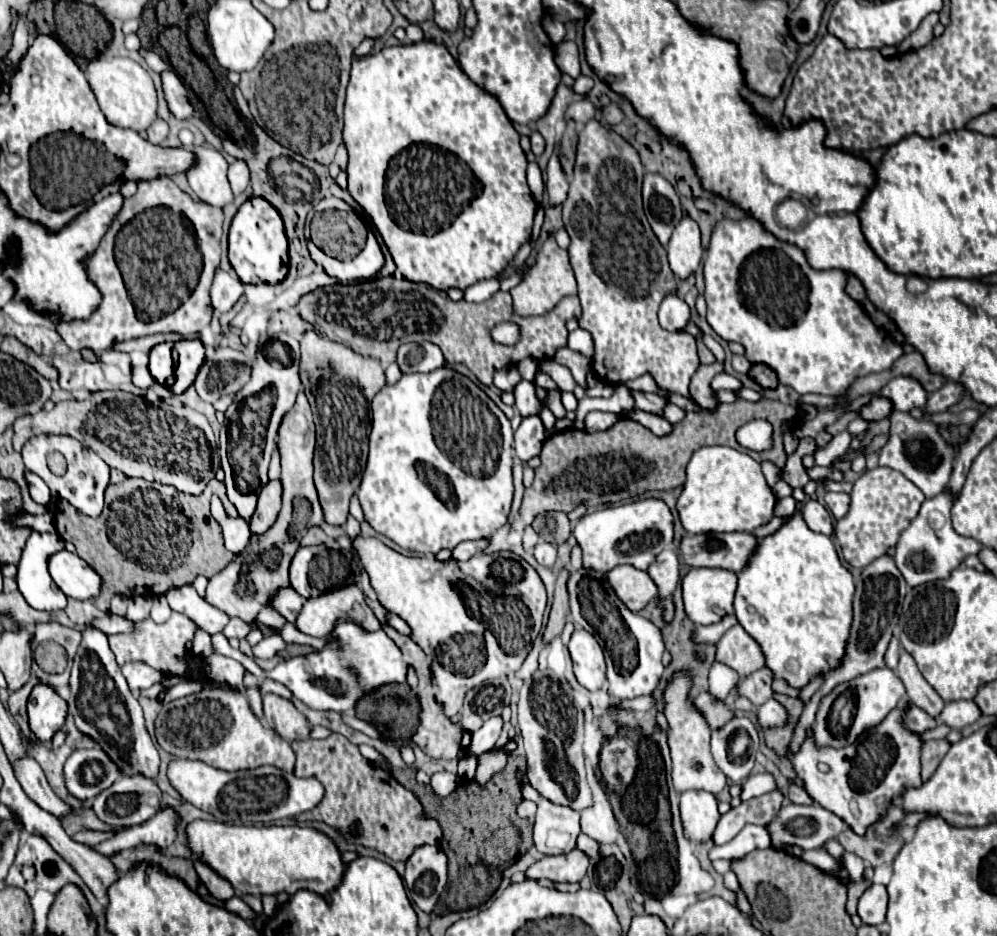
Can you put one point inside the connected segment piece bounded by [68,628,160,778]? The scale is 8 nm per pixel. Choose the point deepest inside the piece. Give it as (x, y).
(103, 707)

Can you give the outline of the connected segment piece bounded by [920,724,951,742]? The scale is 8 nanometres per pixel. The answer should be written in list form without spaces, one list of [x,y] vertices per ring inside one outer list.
[[[940,724],[934,729],[928,730],[920,735],[920,738],[923,742],[927,742],[929,740],[943,739],[946,738],[950,731],[950,727],[946,726],[945,724]]]

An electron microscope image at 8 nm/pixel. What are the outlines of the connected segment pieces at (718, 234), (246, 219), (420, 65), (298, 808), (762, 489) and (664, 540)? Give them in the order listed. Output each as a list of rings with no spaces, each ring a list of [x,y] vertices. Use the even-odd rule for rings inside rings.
[[[752,216],[742,218],[738,222],[734,220],[722,220],[716,224],[714,232],[712,232],[712,240],[710,246],[706,248],[706,256],[704,256],[704,280],[706,280],[706,302],[708,302],[708,314],[706,320],[708,324],[714,328],[714,332],[718,336],[722,336],[728,342],[740,342],[746,348],[746,358],[752,364],[766,364],[770,366],[776,374],[780,384],[794,388],[798,394],[826,394],[826,396],[836,396],[842,394],[842,390],[846,390],[846,386],[860,376],[868,376],[868,374],[878,374],[884,370],[890,370],[890,366],[902,356],[902,346],[892,342],[882,330],[878,330],[870,318],[862,312],[860,304],[854,302],[846,292],[844,292],[844,284],[846,284],[846,272],[842,270],[812,270],[810,264],[806,262],[804,254],[786,242],[776,240],[758,220],[754,220]]]
[[[250,198],[238,208],[228,234],[228,256],[232,268],[244,284],[276,284],[286,278],[288,240],[284,234],[284,222],[270,202],[264,198]]]
[[[422,40],[418,44],[384,48],[378,54],[356,58],[352,64],[344,106],[344,144],[350,154],[346,170],[348,192],[372,218],[398,270],[410,282],[424,282],[436,290],[464,290],[478,280],[500,278],[504,274],[502,270],[508,268],[520,246],[530,238],[536,212],[536,202],[526,184],[526,156],[518,138],[518,132],[506,114],[502,114],[502,106],[498,106],[490,94],[482,94],[482,90],[462,74],[446,46]],[[410,142],[430,142],[430,146],[438,146],[438,150],[458,154],[458,158],[474,170],[474,178],[478,178],[478,194],[474,194],[474,198],[466,202],[462,214],[458,214],[446,230],[438,230],[438,234],[402,230],[402,226],[394,226],[390,214],[386,214],[386,166],[390,166],[390,158],[394,158],[398,150],[404,150],[404,146],[410,146]]]
[[[198,760],[170,762],[168,778],[172,786],[184,796],[186,802],[210,812],[224,824],[254,824],[272,822],[280,818],[294,818],[312,810],[324,798],[324,786],[316,778],[298,778],[276,766],[260,766],[244,772],[224,772]]]
[[[710,446],[710,448],[698,450],[698,452],[694,452],[694,456],[686,468],[686,474],[688,474],[688,478],[684,482],[684,490],[678,498],[678,514],[680,514],[682,526],[688,534],[736,532],[736,530],[754,532],[758,526],[766,524],[774,516],[776,496],[774,496],[772,488],[766,484],[760,464],[744,452],[726,448],[726,446]]]
[[[644,498],[620,506],[606,506],[586,514],[574,528],[574,536],[584,552],[584,568],[608,572],[620,564],[630,564],[640,570],[656,560],[656,556],[672,544],[674,516],[664,500]]]

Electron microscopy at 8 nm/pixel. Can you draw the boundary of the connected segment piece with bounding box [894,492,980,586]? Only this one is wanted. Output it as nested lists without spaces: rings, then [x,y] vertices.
[[[946,492],[938,494],[938,498],[924,500],[918,516],[910,522],[910,526],[900,534],[900,540],[896,544],[894,560],[896,566],[902,570],[908,586],[918,586],[926,582],[934,582],[938,578],[948,578],[954,568],[960,566],[960,562],[968,554],[978,554],[980,544],[974,538],[966,538],[954,532],[950,522],[950,508],[954,498]]]

